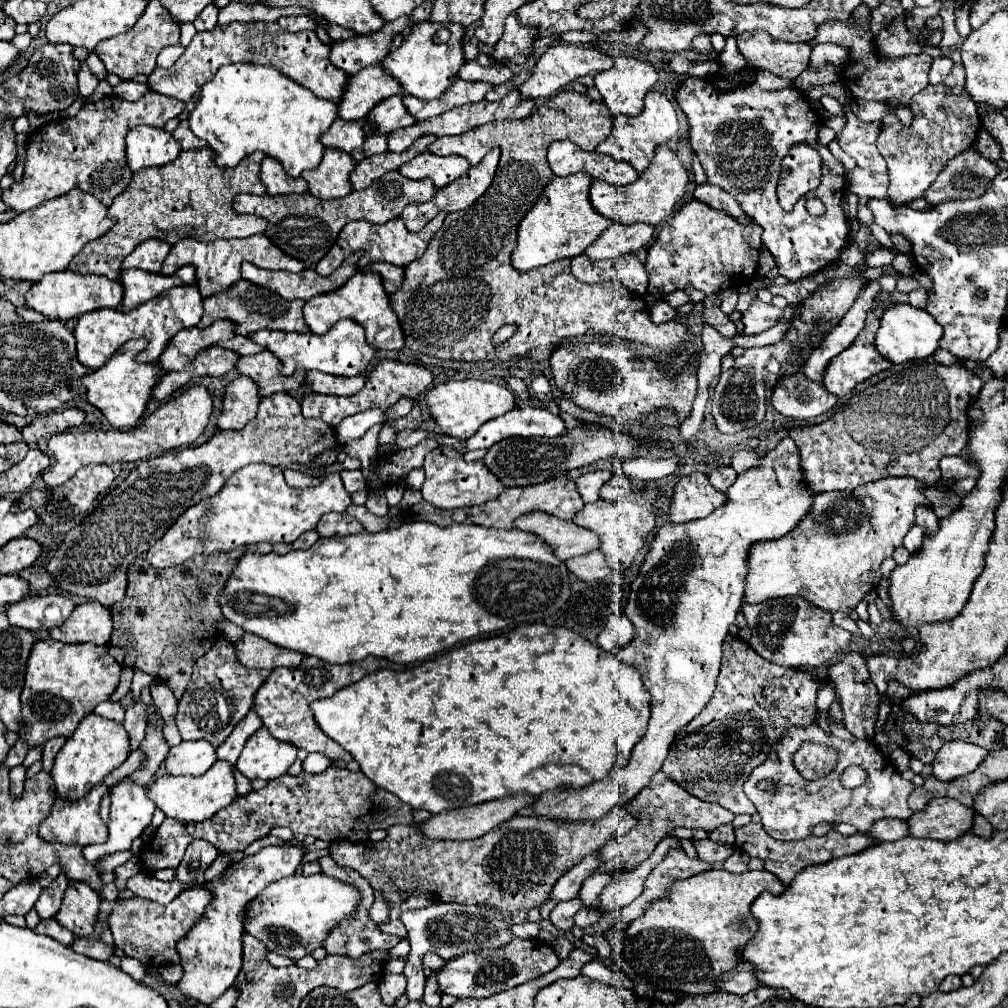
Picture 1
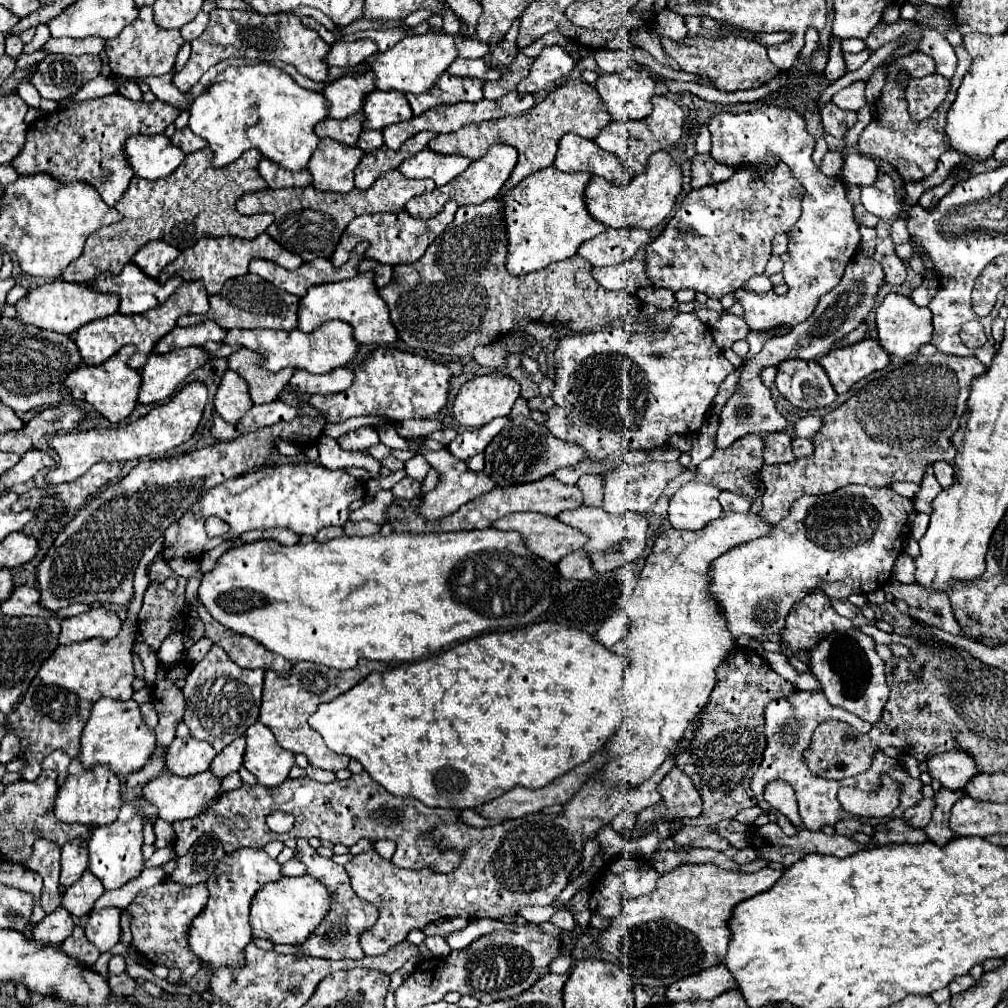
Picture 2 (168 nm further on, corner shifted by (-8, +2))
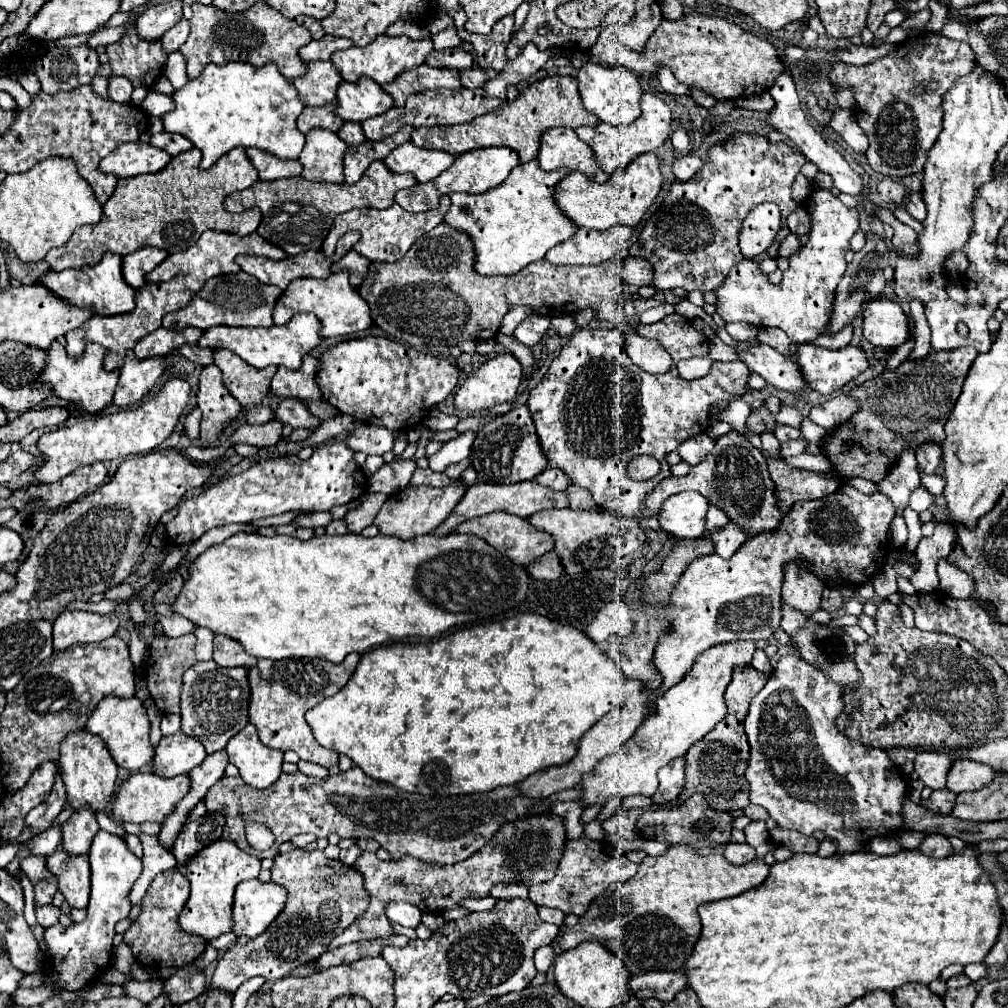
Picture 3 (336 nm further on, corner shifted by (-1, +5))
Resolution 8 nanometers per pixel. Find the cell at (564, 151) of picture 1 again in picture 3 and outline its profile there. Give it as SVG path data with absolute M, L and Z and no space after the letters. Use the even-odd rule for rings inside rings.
M550 128L540 136L538 162L542 170L556 170L566 166L586 174L592 182L606 182L610 176L594 166L594 154L572 128Z

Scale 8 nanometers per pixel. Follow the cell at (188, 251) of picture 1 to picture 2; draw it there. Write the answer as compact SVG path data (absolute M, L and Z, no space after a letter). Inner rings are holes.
M267 233L247 241L247 239L237 239L237 237L203 237L199 239L193 247L185 249L179 253L179 257L175 261L171 261L159 275L159 283L165 283L171 275L181 275L185 281L195 281L195 279L201 279L209 291L209 295L215 295L221 291L221 287L225 285L227 279L233 279L233 277L239 277L239 275L245 275L247 273L247 265L251 259L267 259L267 261L273 261L285 269L297 269L303 265L303 259L287 249L283 249L279 243L275 243Z

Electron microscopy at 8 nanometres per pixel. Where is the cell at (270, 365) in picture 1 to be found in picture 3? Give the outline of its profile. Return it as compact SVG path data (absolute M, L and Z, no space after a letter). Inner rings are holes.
M214 350L214 364L222 370L222 382L228 392L244 408L256 406L268 394L270 378L276 374L276 366L254 370L230 350Z

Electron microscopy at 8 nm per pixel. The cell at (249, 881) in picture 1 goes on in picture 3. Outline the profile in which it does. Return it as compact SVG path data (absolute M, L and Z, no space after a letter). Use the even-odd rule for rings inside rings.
M216 840L214 844L208 844L204 850L194 854L186 862L182 872L190 882L190 896L180 912L180 926L190 934L198 934L206 940L212 940L224 932L230 932L234 888L242 880L258 878L260 860L234 846L234 842L230 840Z

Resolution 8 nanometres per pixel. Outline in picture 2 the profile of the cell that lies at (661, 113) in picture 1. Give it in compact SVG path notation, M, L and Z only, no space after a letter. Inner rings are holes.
M655 95L653 97L653 111L649 117L639 119L639 121L611 121L611 125L599 133L595 143L601 149L617 155L621 159L621 163L625 165L625 169L631 175L637 175L637 173L645 171L651 153L661 151L661 149L669 149L679 141L679 137L683 135L683 123L685 123L683 109L677 103L673 103L671 99L667 99L663 95Z

